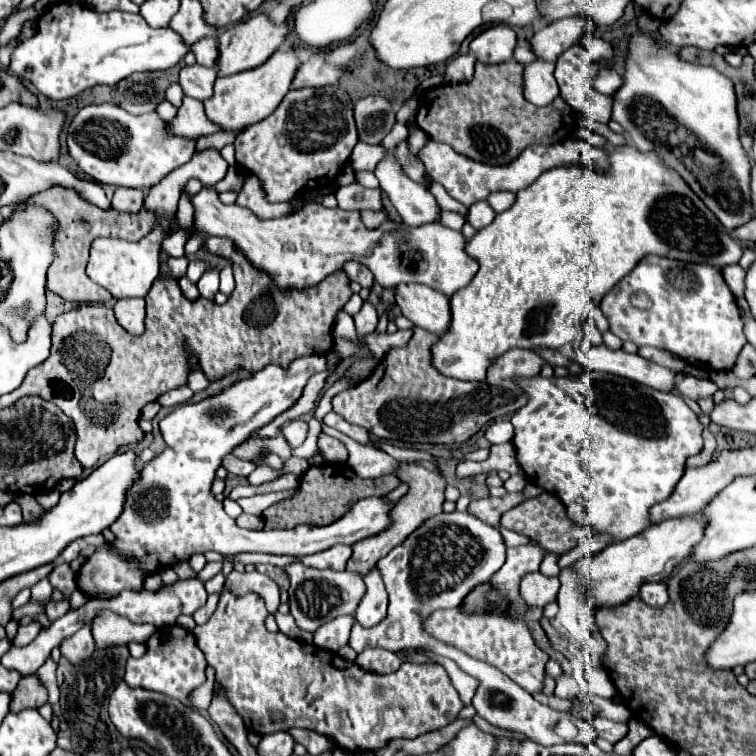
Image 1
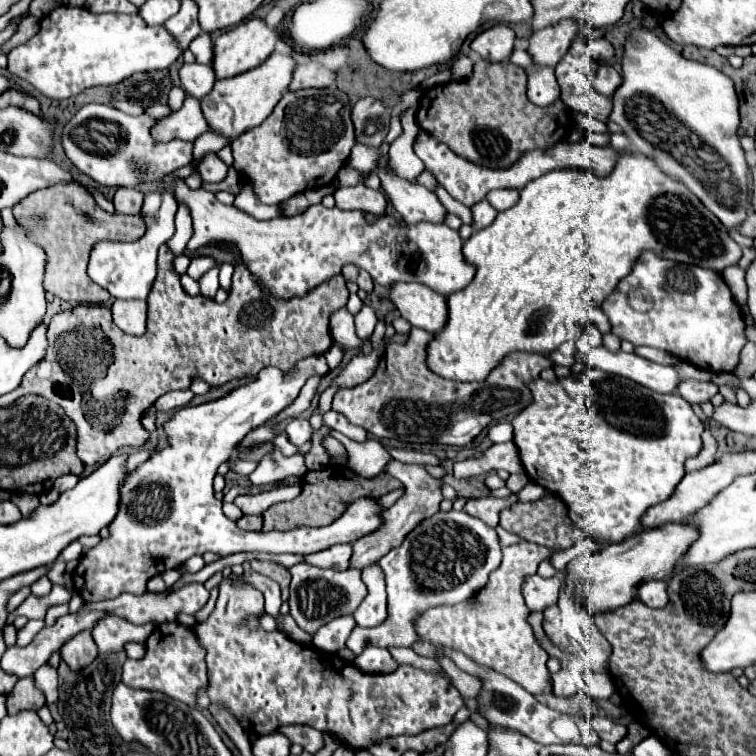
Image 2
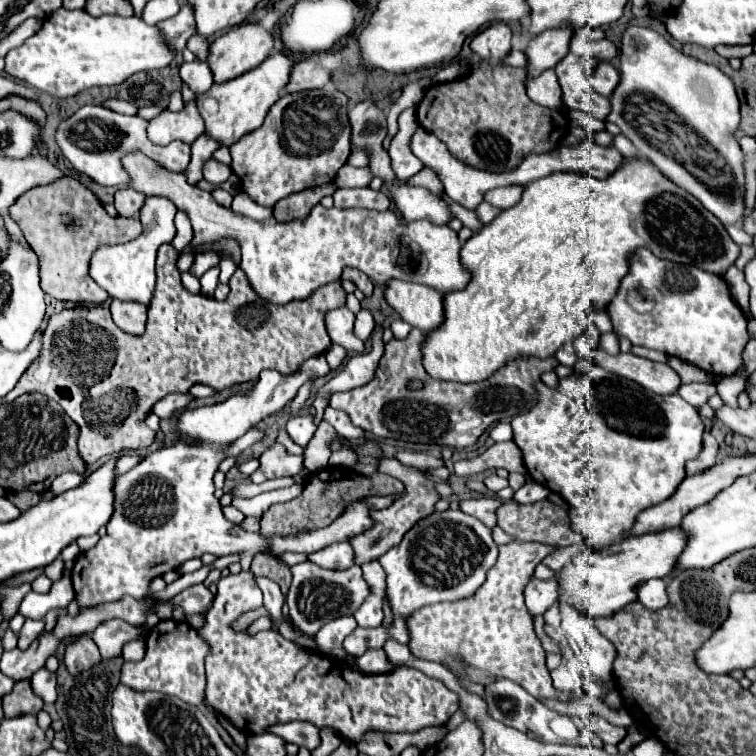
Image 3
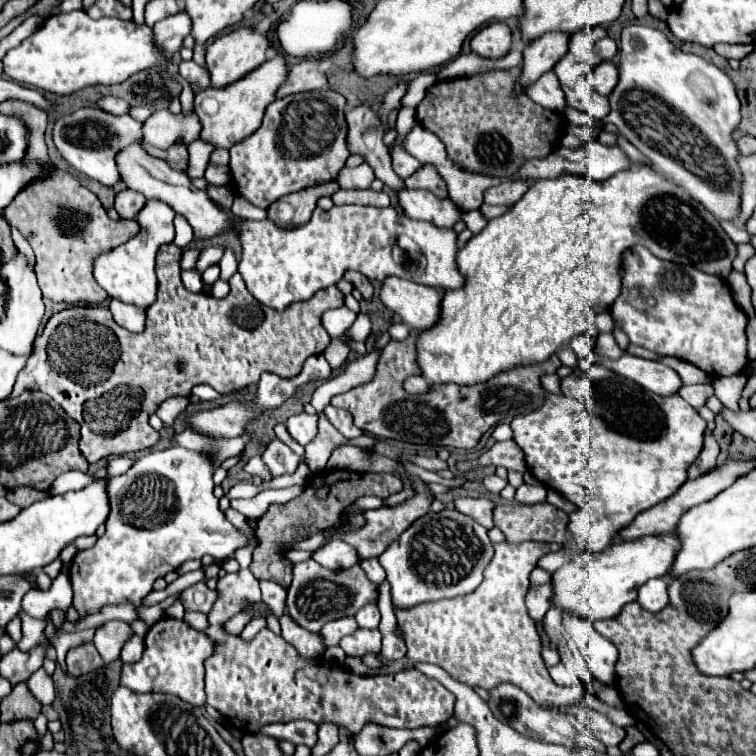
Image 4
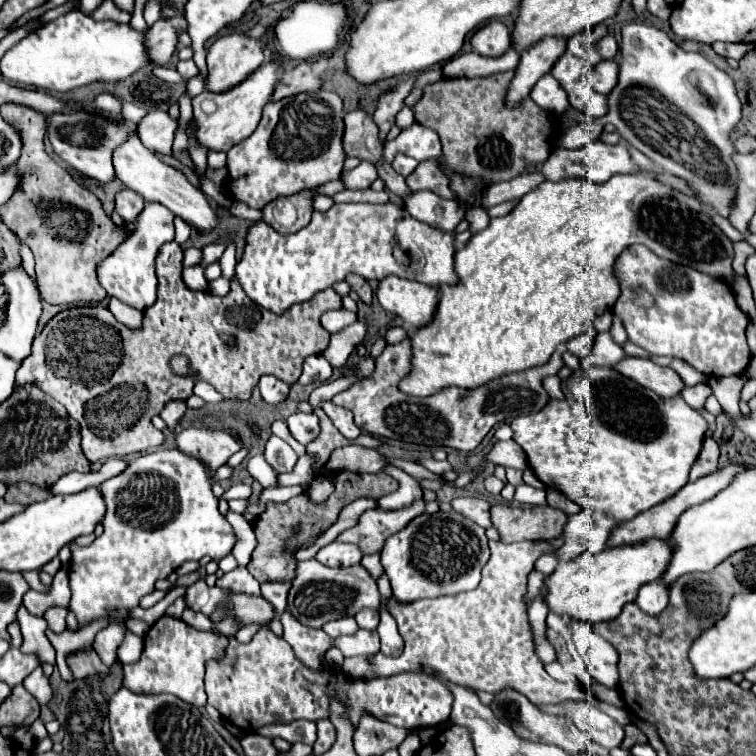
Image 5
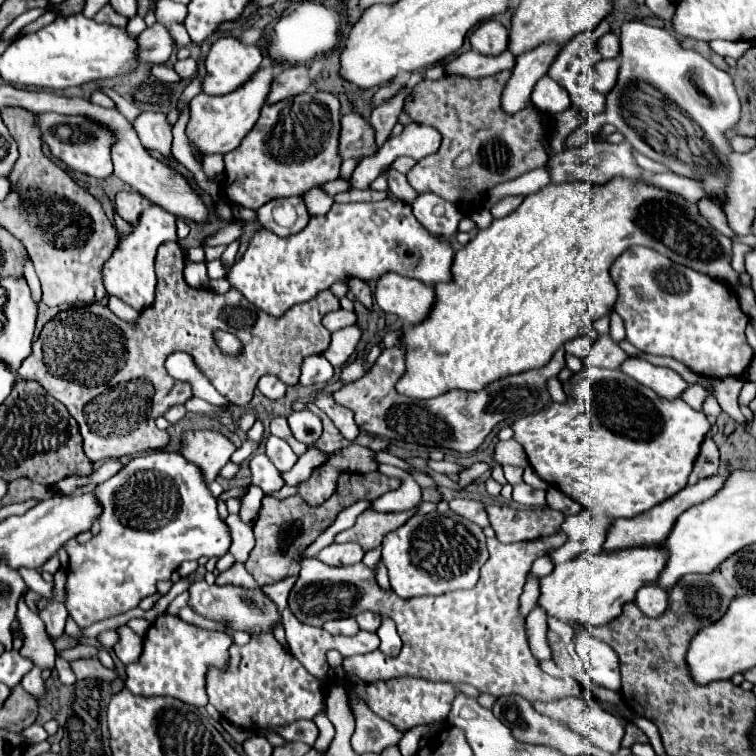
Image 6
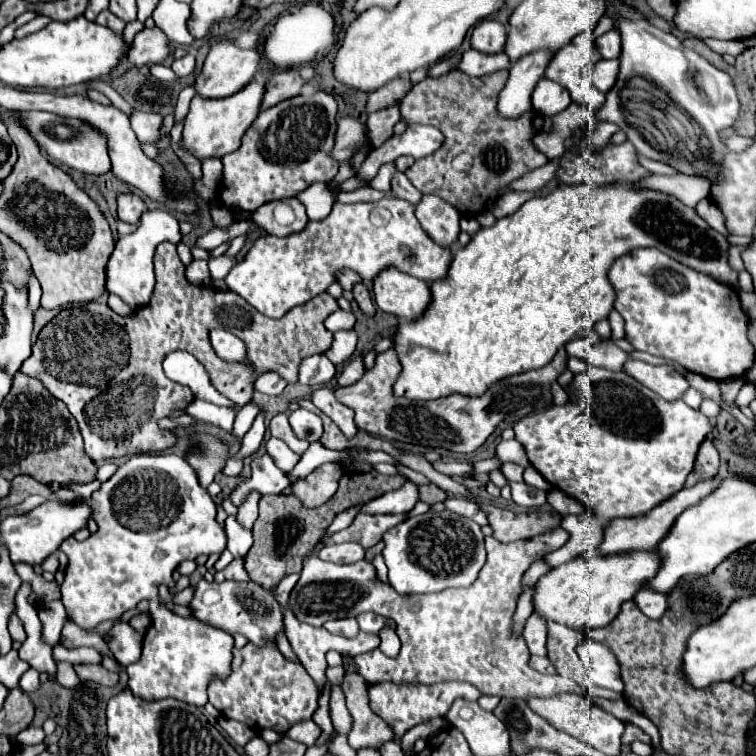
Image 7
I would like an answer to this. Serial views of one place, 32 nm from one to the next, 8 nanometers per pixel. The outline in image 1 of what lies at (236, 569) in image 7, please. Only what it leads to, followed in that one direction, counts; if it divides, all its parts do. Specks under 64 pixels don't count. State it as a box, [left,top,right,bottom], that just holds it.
[192,590,464,754]

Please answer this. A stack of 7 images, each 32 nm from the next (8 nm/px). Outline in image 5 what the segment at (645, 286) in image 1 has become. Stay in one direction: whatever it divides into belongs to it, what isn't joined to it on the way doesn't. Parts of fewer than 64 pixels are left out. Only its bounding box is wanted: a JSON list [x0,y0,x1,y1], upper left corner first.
[612,244,750,376]

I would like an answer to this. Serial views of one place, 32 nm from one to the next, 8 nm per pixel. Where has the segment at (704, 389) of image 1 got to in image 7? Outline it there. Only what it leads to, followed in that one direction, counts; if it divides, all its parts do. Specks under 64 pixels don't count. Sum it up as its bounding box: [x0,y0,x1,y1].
[682,388,704,410]

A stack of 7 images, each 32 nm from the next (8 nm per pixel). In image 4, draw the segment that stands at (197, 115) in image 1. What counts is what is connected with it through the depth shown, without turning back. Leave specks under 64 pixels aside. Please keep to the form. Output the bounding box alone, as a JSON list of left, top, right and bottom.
[144,110,200,148]

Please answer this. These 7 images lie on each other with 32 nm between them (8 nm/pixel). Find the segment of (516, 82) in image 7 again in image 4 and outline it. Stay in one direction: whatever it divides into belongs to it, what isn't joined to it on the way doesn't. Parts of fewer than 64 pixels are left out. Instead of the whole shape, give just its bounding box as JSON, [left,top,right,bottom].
[518,32,570,90]

